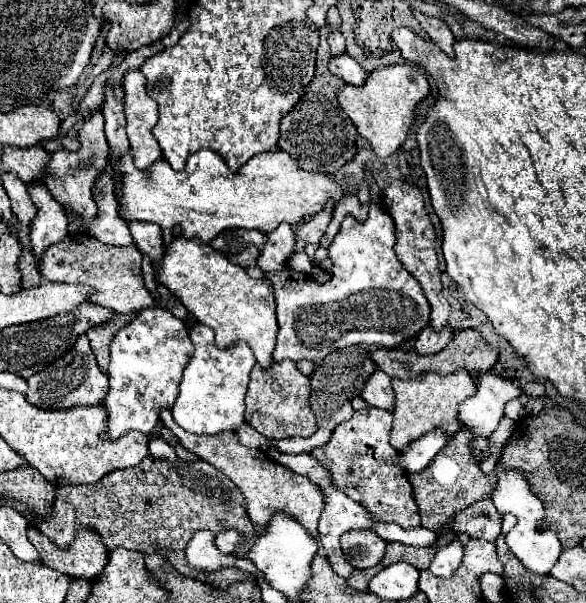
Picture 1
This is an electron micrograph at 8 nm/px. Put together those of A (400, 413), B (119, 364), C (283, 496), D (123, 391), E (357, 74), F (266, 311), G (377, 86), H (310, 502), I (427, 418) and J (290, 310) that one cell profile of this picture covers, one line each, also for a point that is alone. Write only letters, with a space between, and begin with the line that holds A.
A I
B D
C H
E
F
G
J

